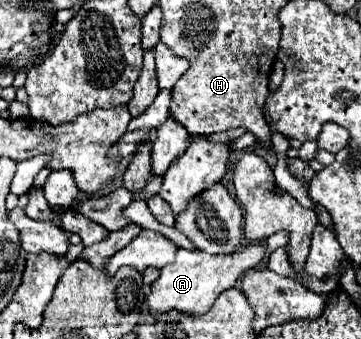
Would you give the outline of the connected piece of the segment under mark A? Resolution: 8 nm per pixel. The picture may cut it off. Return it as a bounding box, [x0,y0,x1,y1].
[146,244,266,320]

